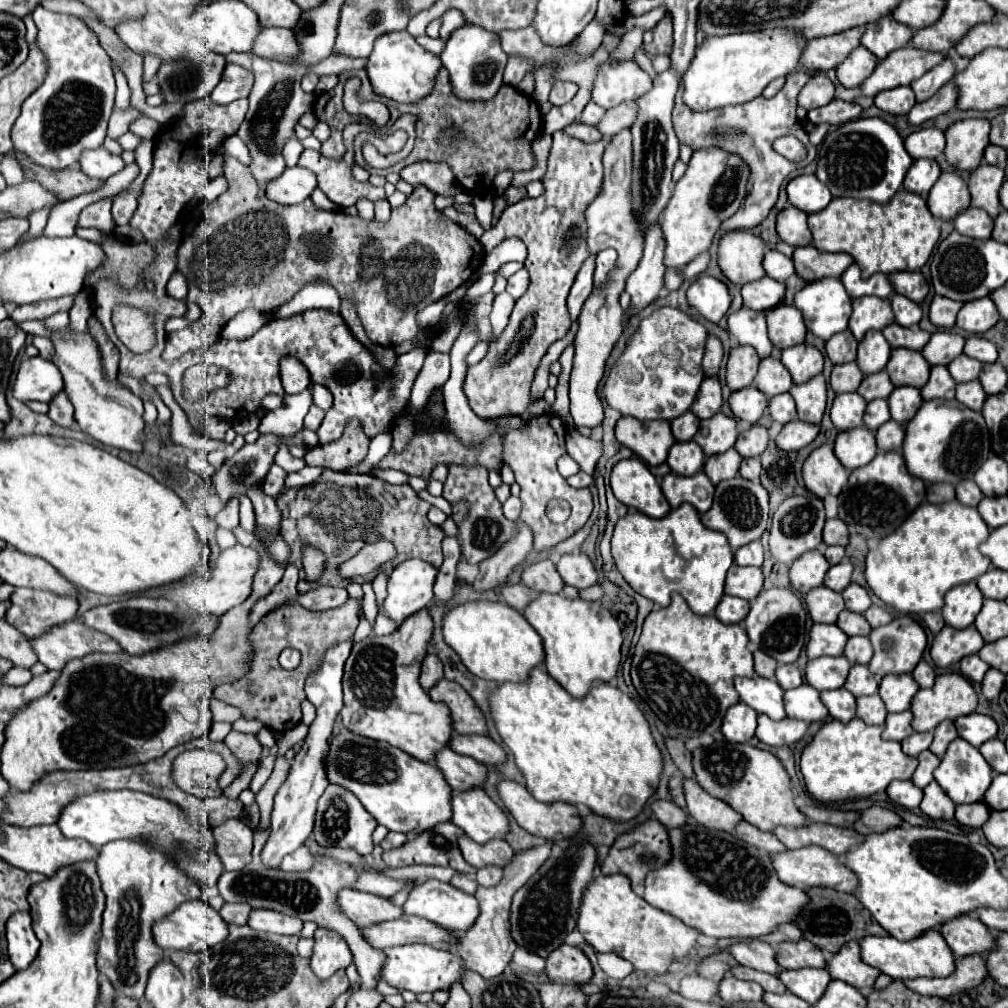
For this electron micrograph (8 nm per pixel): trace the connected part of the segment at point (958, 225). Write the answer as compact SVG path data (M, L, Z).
M967 208L965 212L961 212L953 220L953 224L955 224L955 230L959 234L963 234L963 236L969 236L969 238L991 238L993 220L981 208Z

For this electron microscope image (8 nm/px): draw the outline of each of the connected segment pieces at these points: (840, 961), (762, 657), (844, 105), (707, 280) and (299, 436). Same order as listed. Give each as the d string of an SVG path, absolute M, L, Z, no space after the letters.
M847 942L845 946L841 946L841 950L827 960L827 972L831 974L831 978L843 980L863 992L873 988L875 978L881 974L877 968L861 960L857 942Z
M761 650L755 652L755 672L759 676L763 676L763 678L775 678L775 668L777 668L777 662L771 656L767 656Z
M831 100L827 106L821 106L821 108L815 108L807 114L807 118L813 122L813 124L821 124L821 122L827 122L827 124L845 124L849 120L855 120L859 118L863 112L863 108L855 102L845 102L845 100Z
M699 276L687 290L687 300L705 320L711 322L719 322L727 314L731 304L725 282L713 276Z
M301 430L301 432L297 432L295 436L289 436L289 438L279 438L279 436L267 434L267 436L259 436L259 440L257 440L255 444L245 444L245 446L243 446L241 450L237 450L231 458L227 458L227 460L223 462L223 466L213 474L213 488L215 488L217 496L221 498L221 504L223 504L223 506L225 506L231 498L243 498L243 496L247 496L247 490L253 488L253 486L257 486L257 484L265 478L267 468L271 466L273 456L275 456L275 452L277 452L277 446L279 446L281 442L287 442L289 446L301 444L301 446L307 446L307 448L315 448L315 444L319 444L317 434L315 434L315 432L309 432L309 430Z

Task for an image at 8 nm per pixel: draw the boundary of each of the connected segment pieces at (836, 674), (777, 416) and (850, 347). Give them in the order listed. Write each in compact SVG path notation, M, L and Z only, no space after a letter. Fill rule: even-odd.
M821 656L809 660L805 668L805 678L815 690L837 690L843 688L849 668L851 664L843 656L841 658Z
M777 394L769 400L769 414L773 420L787 424L791 420L797 420L797 412L795 412L795 402L791 394Z
M843 330L827 340L825 350L833 364L853 362L857 358L857 340L849 330Z

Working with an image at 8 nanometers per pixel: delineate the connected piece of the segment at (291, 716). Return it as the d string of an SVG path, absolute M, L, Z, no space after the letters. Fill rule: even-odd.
M347 598L343 606L323 612L309 612L305 608L297 608L297 604L285 604L285 608L273 610L273 614L265 616L249 634L249 642L253 646L249 672L235 682L217 686L213 696L223 702L233 702L231 706L239 708L243 718L261 720L265 726L273 728L273 732L285 732L297 726L301 722L299 706L305 698L305 676L309 676L313 668L317 668L317 662L323 656L325 648L329 648L329 644L353 636L357 628L359 602L359 598ZM285 648L295 648L301 652L301 664L295 670L285 670L277 662L277 656Z

